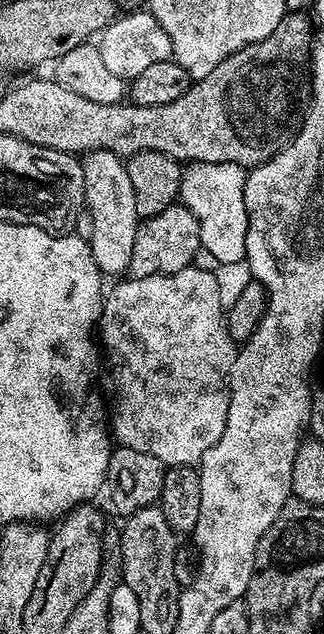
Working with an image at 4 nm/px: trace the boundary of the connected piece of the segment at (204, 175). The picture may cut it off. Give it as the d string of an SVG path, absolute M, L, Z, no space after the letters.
M191 163L188 164L181 172L181 189L180 202L185 204L187 209L191 209L191 213L195 213L195 221L199 221L199 237L201 238L201 246L216 257L219 263L235 262L245 258L245 238L247 237L247 205L243 201L243 193L245 192L246 168L235 165L234 163Z

